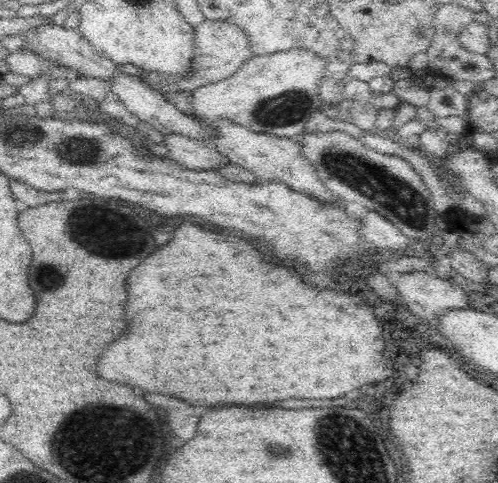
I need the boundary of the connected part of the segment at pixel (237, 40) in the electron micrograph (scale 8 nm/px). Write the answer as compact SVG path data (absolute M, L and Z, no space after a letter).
M204 19L195 29L194 58L191 64L191 75L180 77L180 75L164 74L158 72L140 72L143 82L151 89L159 92L193 92L201 86L218 82L234 74L249 58L253 52L250 48L248 35L235 24L230 24L227 20Z

